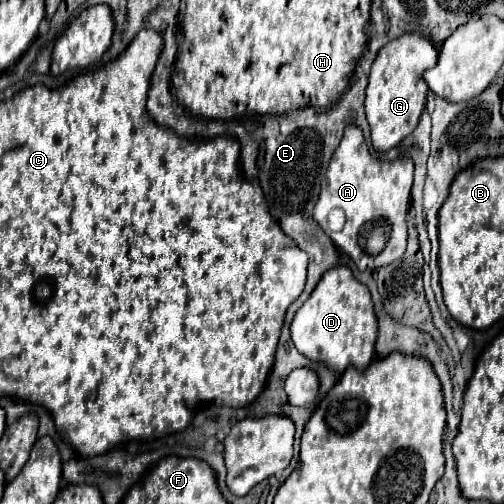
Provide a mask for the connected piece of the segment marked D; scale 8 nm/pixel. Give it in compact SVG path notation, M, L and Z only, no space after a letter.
M338 265L328 269L328 273L324 273L324 277L318 281L308 301L298 309L290 331L294 345L302 355L324 363L336 373L344 373L348 365L366 369L366 365L372 363L376 325L378 323L368 287L360 283L348 267Z

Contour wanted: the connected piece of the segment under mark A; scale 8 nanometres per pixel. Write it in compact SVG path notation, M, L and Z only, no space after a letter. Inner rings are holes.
M346 127L340 147L332 155L330 167L326 171L320 199L314 207L314 219L324 229L324 233L352 257L360 271L374 271L380 265L388 265L400 259L406 251L406 215L410 209L410 189L412 189L414 163L410 159L378 161L370 155L364 135L358 127ZM384 223L388 225L386 243L380 253L366 251L366 225Z

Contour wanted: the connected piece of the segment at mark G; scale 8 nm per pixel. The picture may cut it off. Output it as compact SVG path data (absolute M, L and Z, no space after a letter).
M406 33L380 49L366 87L366 117L372 127L374 149L388 151L416 129L428 95L428 83L422 79L422 73L434 67L436 61L438 51L418 33Z

